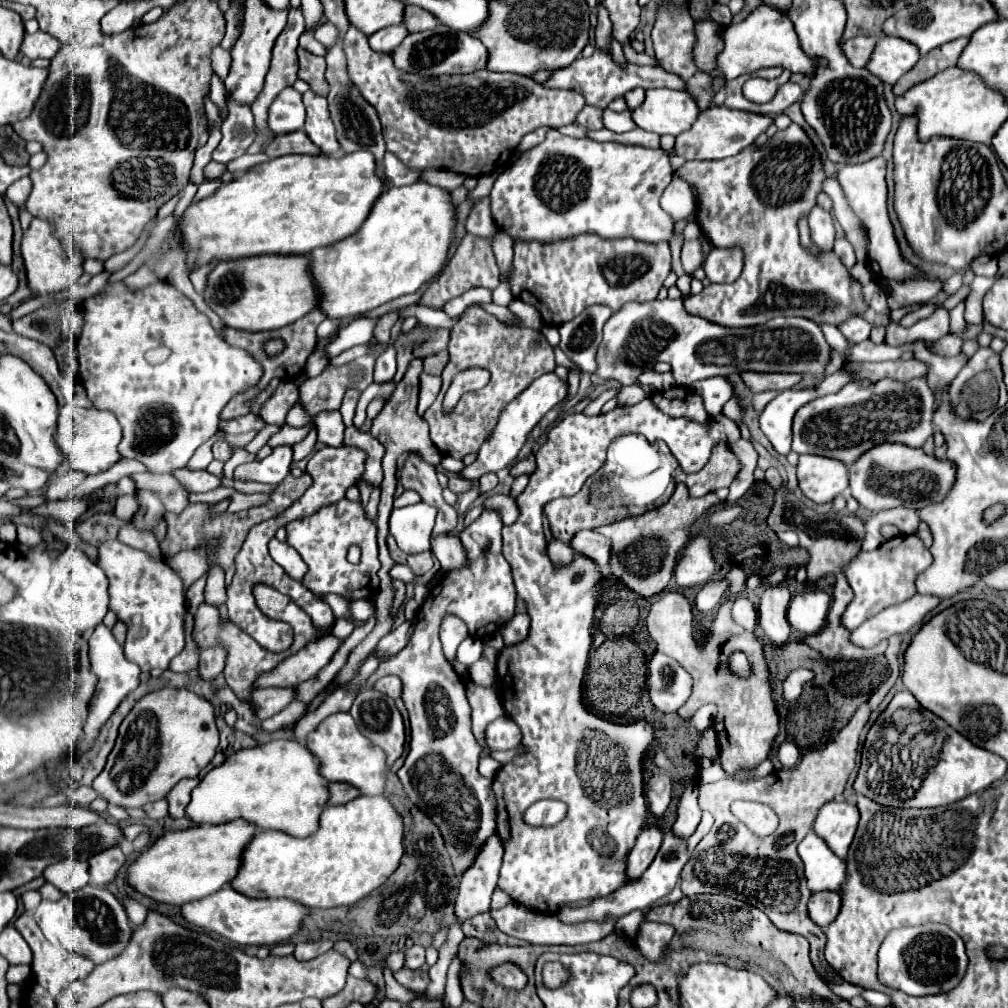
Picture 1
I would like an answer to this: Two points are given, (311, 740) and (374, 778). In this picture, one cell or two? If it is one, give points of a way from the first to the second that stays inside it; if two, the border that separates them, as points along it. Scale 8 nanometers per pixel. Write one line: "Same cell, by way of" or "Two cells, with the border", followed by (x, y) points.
Same cell, by way of (363, 780)

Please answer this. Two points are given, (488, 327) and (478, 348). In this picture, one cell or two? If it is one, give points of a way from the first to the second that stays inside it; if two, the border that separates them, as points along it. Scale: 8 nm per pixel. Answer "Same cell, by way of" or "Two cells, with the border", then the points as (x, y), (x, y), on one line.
Same cell, by way of (487, 338)

